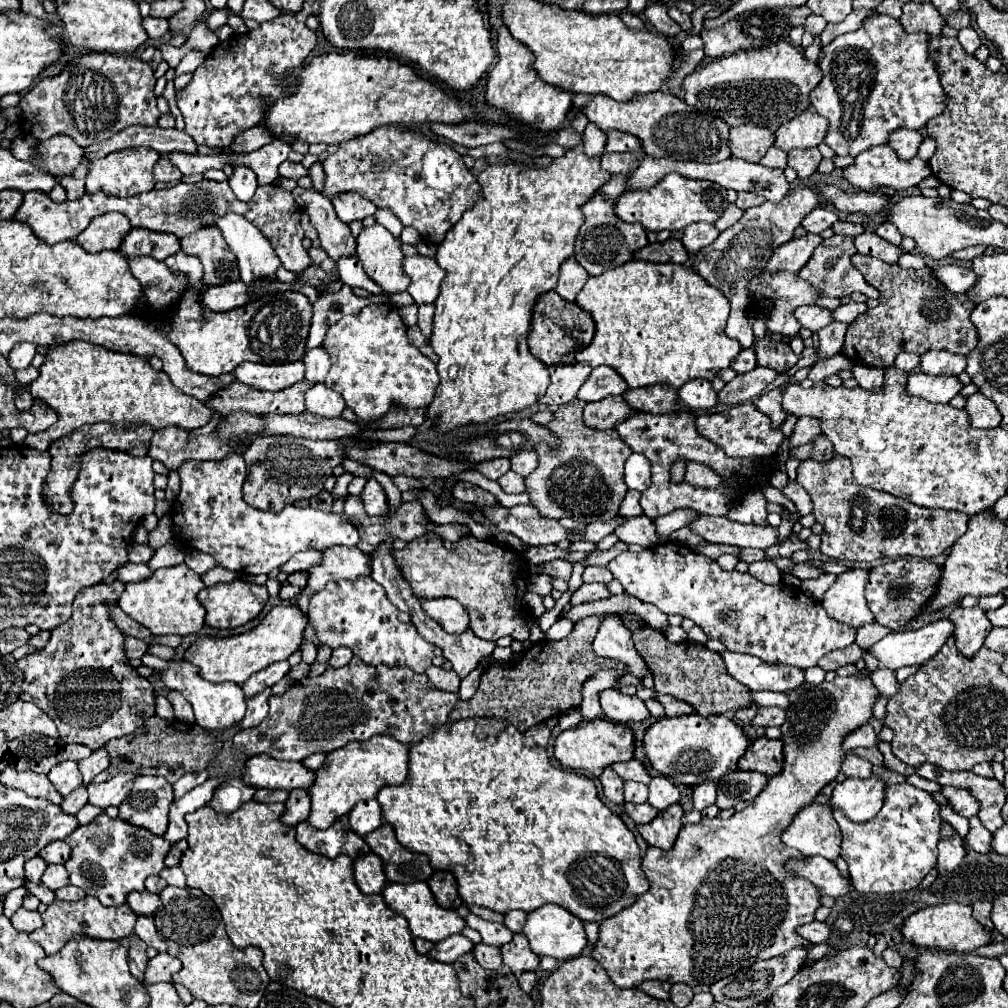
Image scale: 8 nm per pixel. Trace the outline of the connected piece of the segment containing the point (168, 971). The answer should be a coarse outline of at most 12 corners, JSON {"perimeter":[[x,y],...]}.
{"perimeter":[[156,954],[146,968],[144,984],[172,982],[182,962]]}

